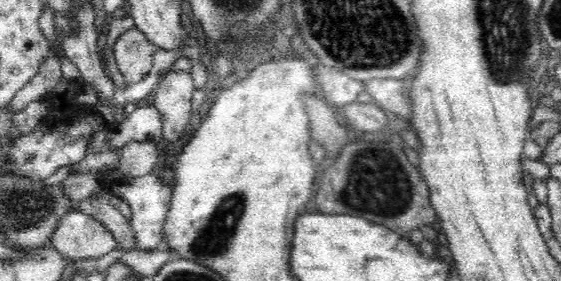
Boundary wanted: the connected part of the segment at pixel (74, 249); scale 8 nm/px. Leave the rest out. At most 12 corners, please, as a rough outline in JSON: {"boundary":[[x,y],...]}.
{"boundary":[[79,210],[59,219],[50,243],[69,261],[99,259],[114,235]]}

